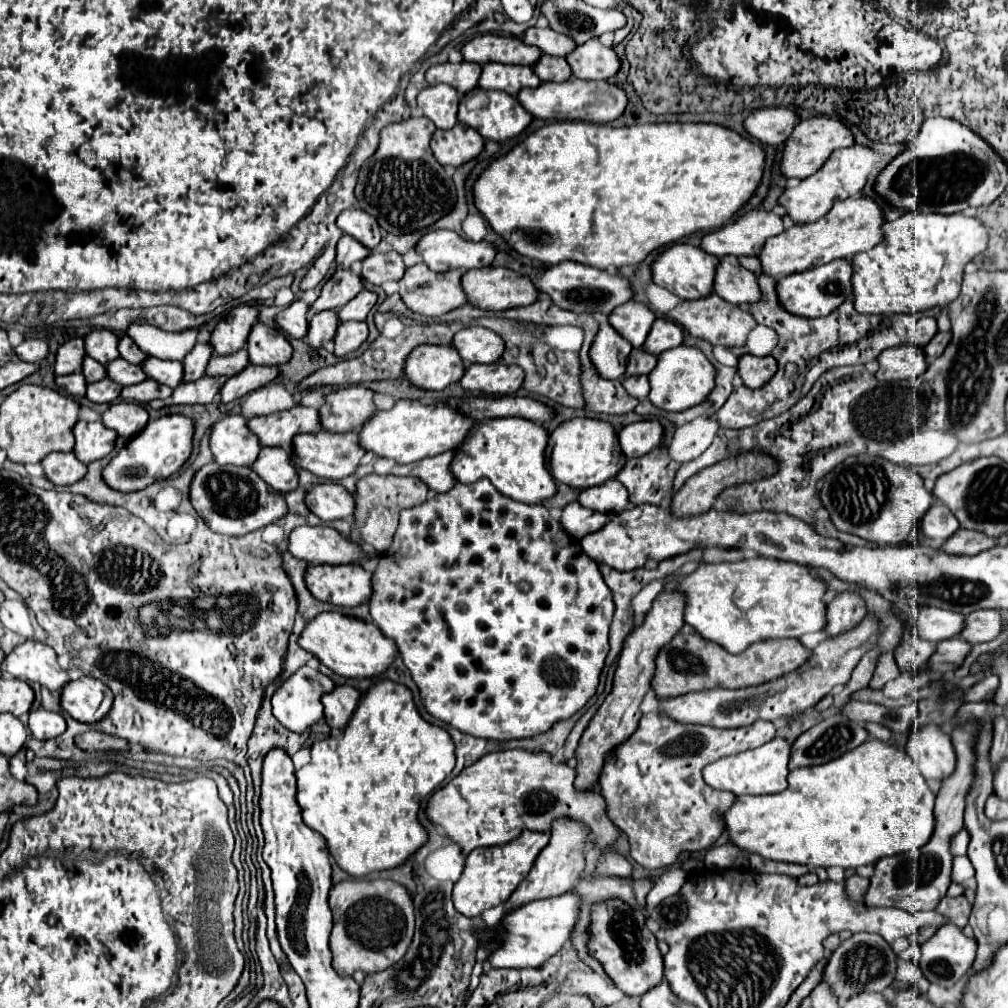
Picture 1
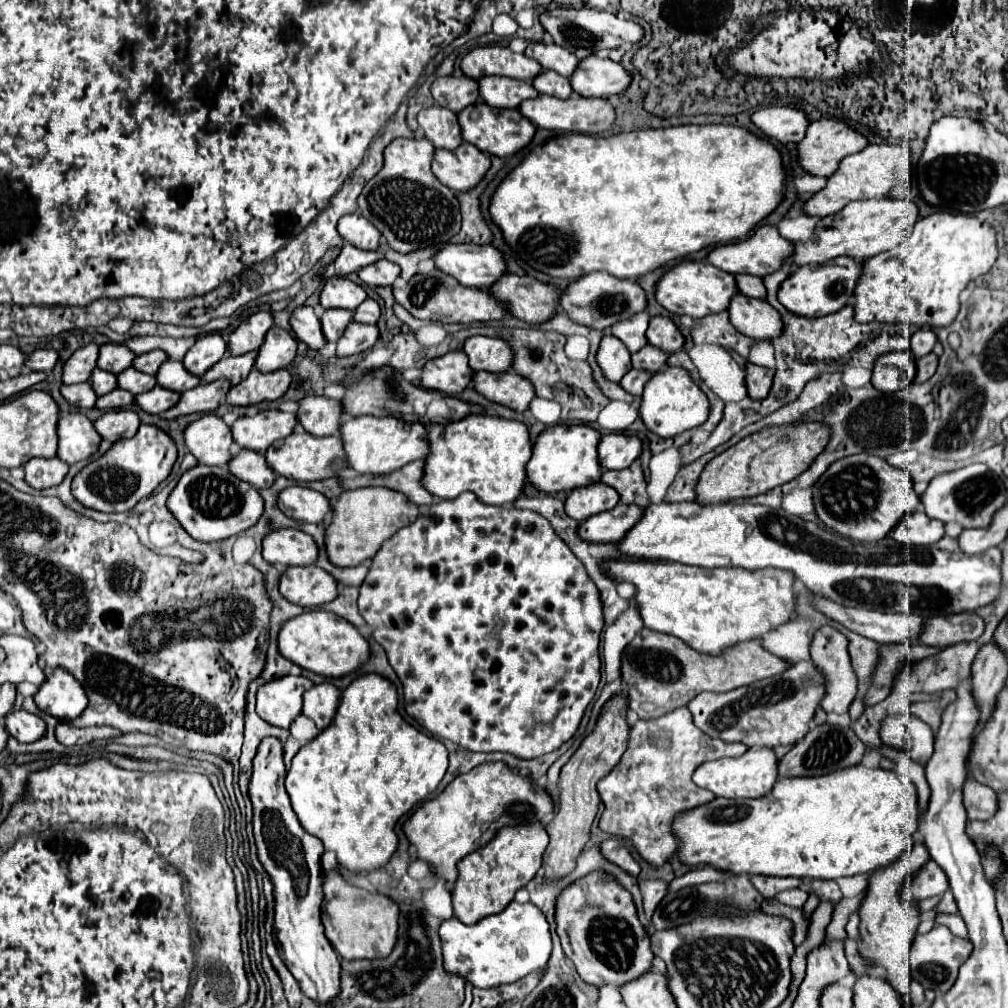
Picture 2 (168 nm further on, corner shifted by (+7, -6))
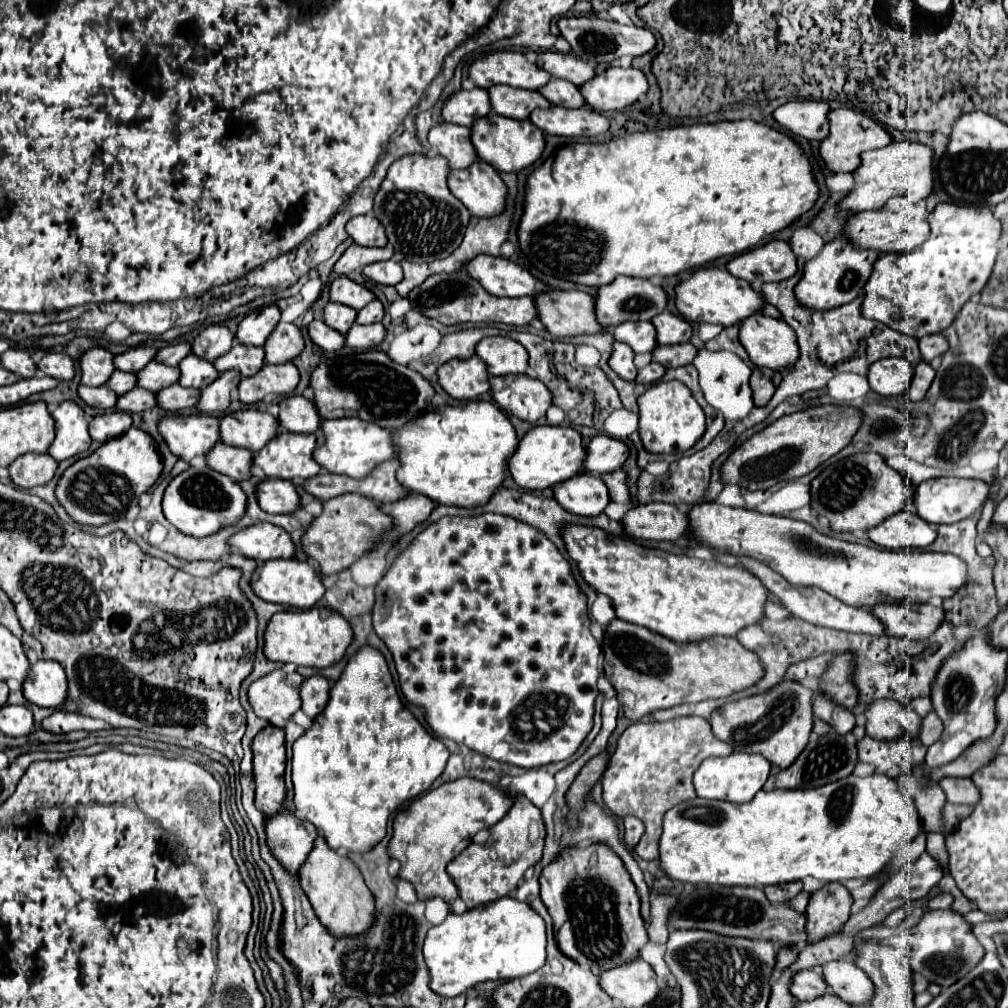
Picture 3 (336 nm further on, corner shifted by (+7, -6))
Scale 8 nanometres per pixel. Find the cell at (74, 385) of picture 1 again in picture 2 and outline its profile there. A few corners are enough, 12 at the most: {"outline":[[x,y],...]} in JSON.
{"outline":[[89,382],[61,386],[61,396],[75,408],[93,408],[97,394]]}

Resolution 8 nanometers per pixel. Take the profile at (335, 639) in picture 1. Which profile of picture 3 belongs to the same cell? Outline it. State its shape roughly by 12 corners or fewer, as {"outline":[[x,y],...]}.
{"outline":[[335,610],[277,612],[263,654],[327,668],[353,630]]}

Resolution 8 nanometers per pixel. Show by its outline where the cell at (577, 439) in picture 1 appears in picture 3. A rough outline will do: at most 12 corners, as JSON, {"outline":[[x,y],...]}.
{"outline":[[531,426],[509,456],[521,488],[545,490],[583,470],[567,426]]}

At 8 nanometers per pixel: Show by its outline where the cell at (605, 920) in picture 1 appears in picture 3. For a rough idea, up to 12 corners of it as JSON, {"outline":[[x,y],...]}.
{"outline":[[607,844],[563,848],[541,900],[563,954],[595,974],[647,928]]}

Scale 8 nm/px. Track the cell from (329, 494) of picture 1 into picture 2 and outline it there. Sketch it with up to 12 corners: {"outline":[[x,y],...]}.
{"outline":[[291,486],[279,508],[299,522],[323,522],[331,502],[313,488]]}

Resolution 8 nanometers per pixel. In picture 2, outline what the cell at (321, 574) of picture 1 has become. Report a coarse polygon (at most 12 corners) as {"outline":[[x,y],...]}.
{"outline":[[319,566],[281,574],[293,604],[315,608],[339,596],[339,582]]}

